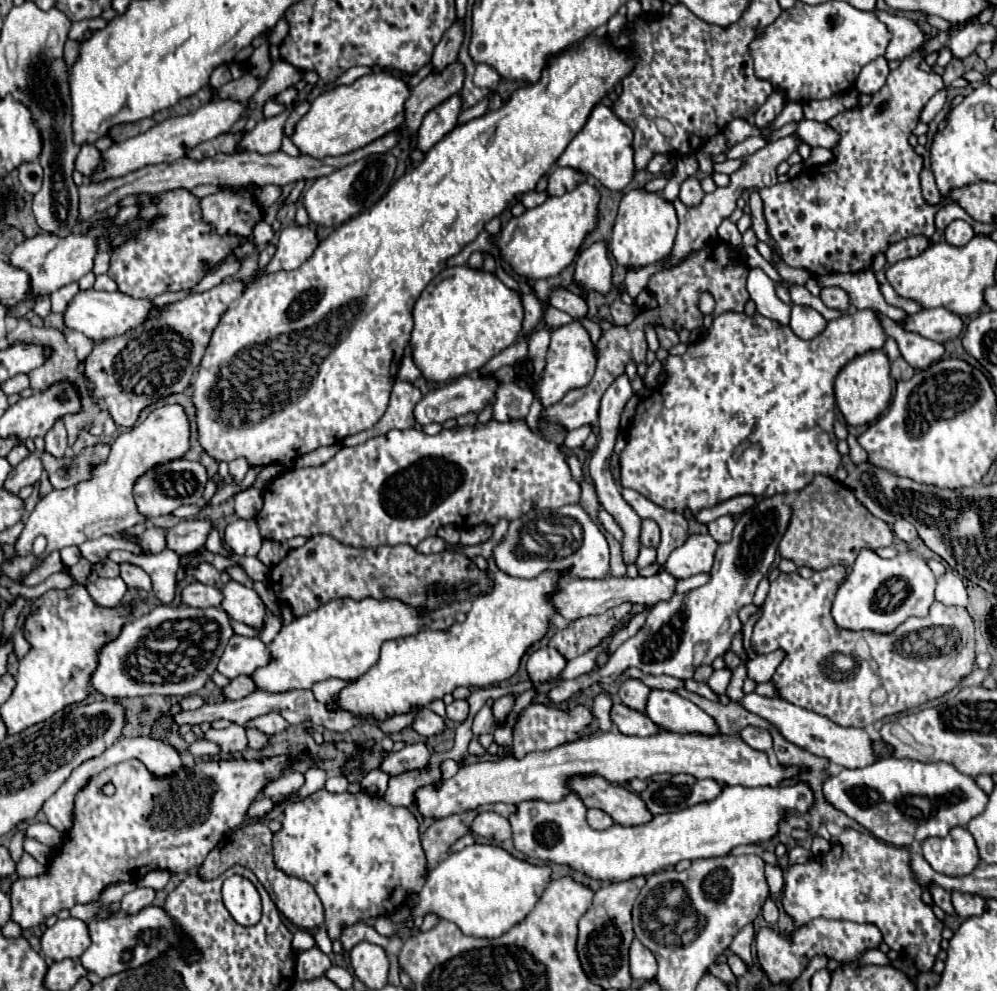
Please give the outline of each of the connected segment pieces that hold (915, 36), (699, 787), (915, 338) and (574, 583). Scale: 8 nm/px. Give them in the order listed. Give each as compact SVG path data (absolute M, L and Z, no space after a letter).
M874 11L874 13L892 33L892 39L890 39L886 53L884 53L886 61L904 59L906 55L910 55L910 51L916 51L918 47L922 47L926 35L920 31L920 27L914 21L886 13L886 11Z
M674 775L670 781L664 781L664 783L648 783L646 791L640 793L640 797L644 799L644 803L648 805L648 809L654 815L660 815L660 813L682 811L682 809L688 809L698 803L714 801L722 793L722 789L724 789L724 785L720 785L714 779L694 779L692 775Z
M876 311L876 313L878 313L880 325L884 327L886 335L896 339L900 353L908 361L908 365L912 365L914 369L926 369L934 361L942 359L942 355L944 355L942 343L934 343L932 339L922 339L920 335L906 335L906 331L902 331L902 327L898 327L890 317L886 317L880 311Z
M656 573L652 577L622 577L622 579L572 579L566 577L560 581L558 591L554 595L548 597L552 609L562 615L566 621L576 621L582 617L590 617L590 615L600 615L604 611L608 611L610 607L616 607L624 601L630 603L640 603L640 605L654 605L662 599L670 599L670 595L674 595L674 585L676 579L668 573Z

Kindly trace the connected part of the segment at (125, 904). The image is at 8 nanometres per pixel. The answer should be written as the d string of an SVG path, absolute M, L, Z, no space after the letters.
M138 887L138 889L134 889L132 893L126 893L126 895L122 897L122 911L124 911L126 915L138 915L144 907L152 905L154 897L156 897L156 891L154 891L154 889Z

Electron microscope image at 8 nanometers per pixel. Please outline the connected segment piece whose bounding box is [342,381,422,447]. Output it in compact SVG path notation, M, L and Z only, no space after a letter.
M396 381L392 395L390 395L390 405L386 413L372 429L365 433L348 436L342 440L342 445L347 447L365 443L368 439L384 435L390 429L412 429L416 419L414 419L414 407L420 401L420 391L414 389L406 381Z

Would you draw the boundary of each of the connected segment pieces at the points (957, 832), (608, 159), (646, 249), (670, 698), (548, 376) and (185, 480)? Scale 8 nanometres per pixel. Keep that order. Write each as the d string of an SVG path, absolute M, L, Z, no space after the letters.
M954 827L944 839L928 837L922 855L934 871L952 877L970 875L980 861L974 837L964 827Z
M598 103L592 109L592 113L590 113L586 125L582 127L582 131L570 141L570 145L564 149L564 153L560 155L556 165L574 167L574 169L578 169L578 171L582 171L582 173L586 173L590 177L596 177L604 187L608 187L612 191L620 191L630 183L632 175L636 173L634 171L634 161L632 161L634 151L630 147L632 135L634 133L630 131L630 127L626 127L612 113L610 107Z
M634 189L620 201L618 217L612 229L610 253L624 267L644 267L664 259L674 245L678 229L678 217L672 203L666 203L658 193L646 193L644 189Z
M652 689L646 701L646 715L664 731L718 731L714 719L704 713L690 699L680 697L676 691Z
M572 321L564 327L558 327L552 331L550 347L546 353L546 365L542 371L542 379L534 379L532 393L540 399L544 407L554 405L560 401L570 389L578 389L590 383L596 369L596 355L594 355L594 343L590 341L588 331L580 325L580 321Z
M174 459L164 465L158 465L148 473L144 473L142 477L138 477L134 483L134 501L138 513L142 513L144 517L160 517L160 515L170 515L174 509L182 505L200 503L206 481L208 481L206 469L196 461Z

